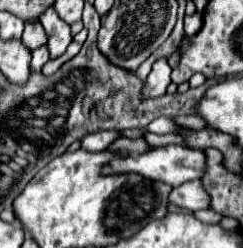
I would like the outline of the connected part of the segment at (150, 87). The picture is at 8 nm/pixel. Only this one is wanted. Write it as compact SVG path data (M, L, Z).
M160 58L158 62L154 62L152 72L146 78L144 96L156 98L156 96L166 94L166 86L170 84L170 72L172 72L172 68L168 64L168 58Z

